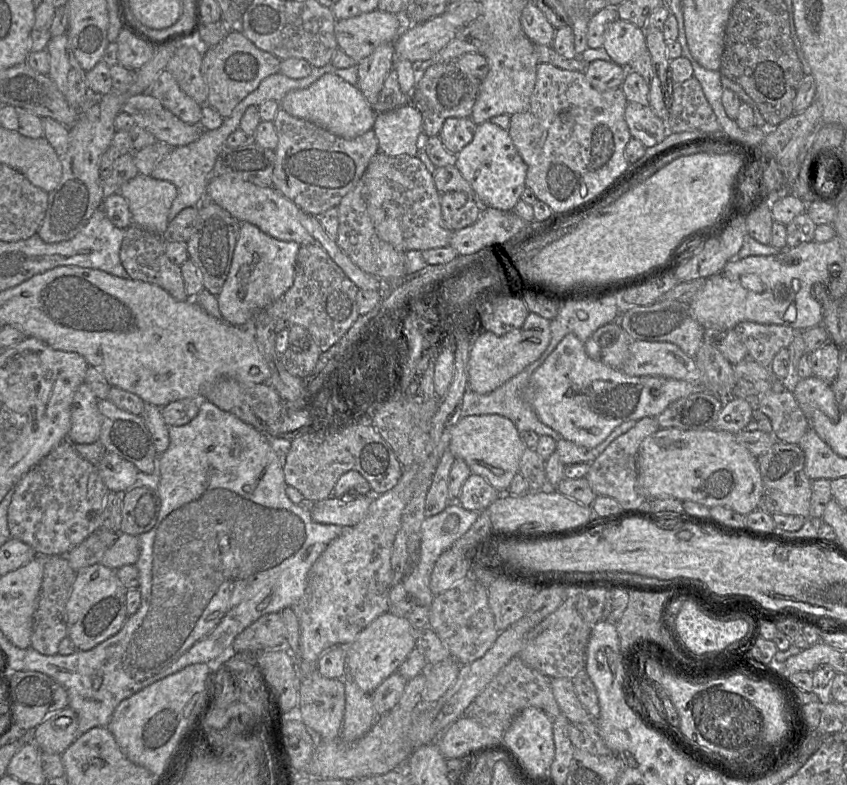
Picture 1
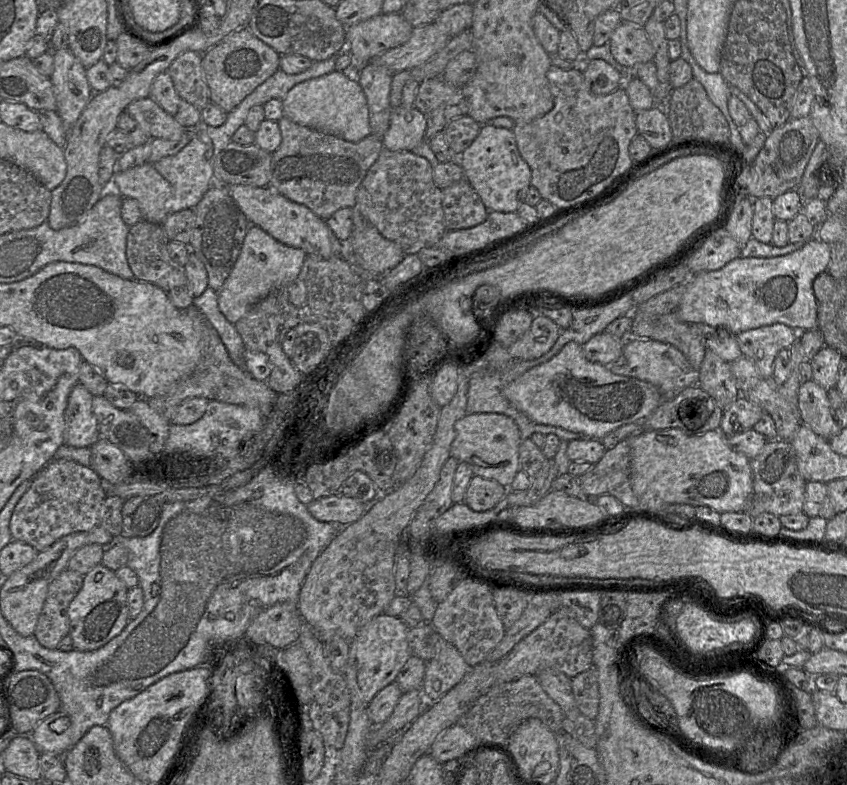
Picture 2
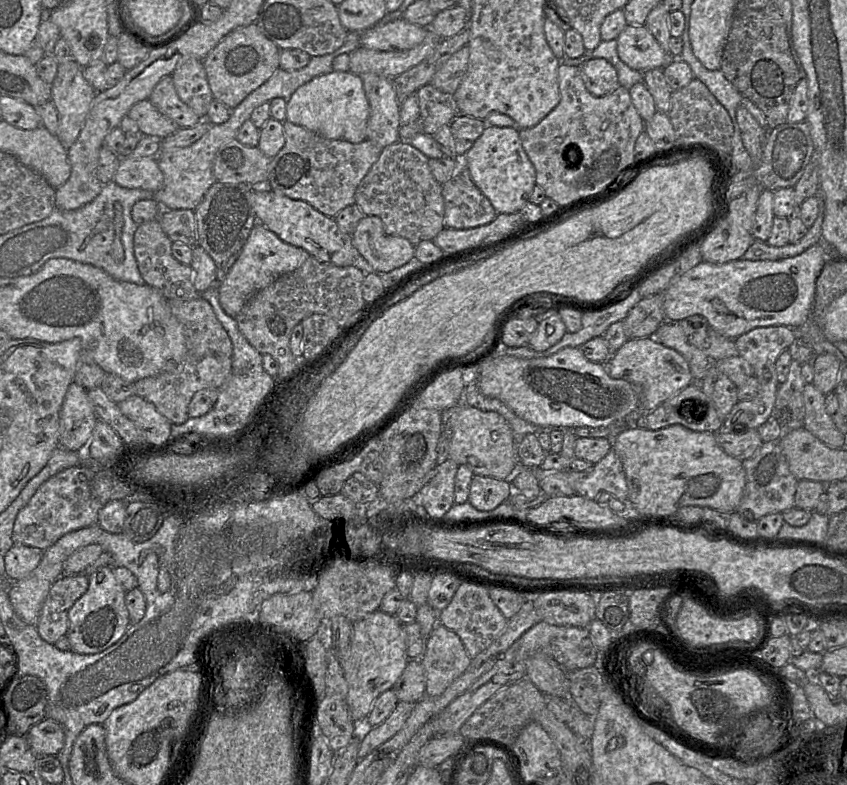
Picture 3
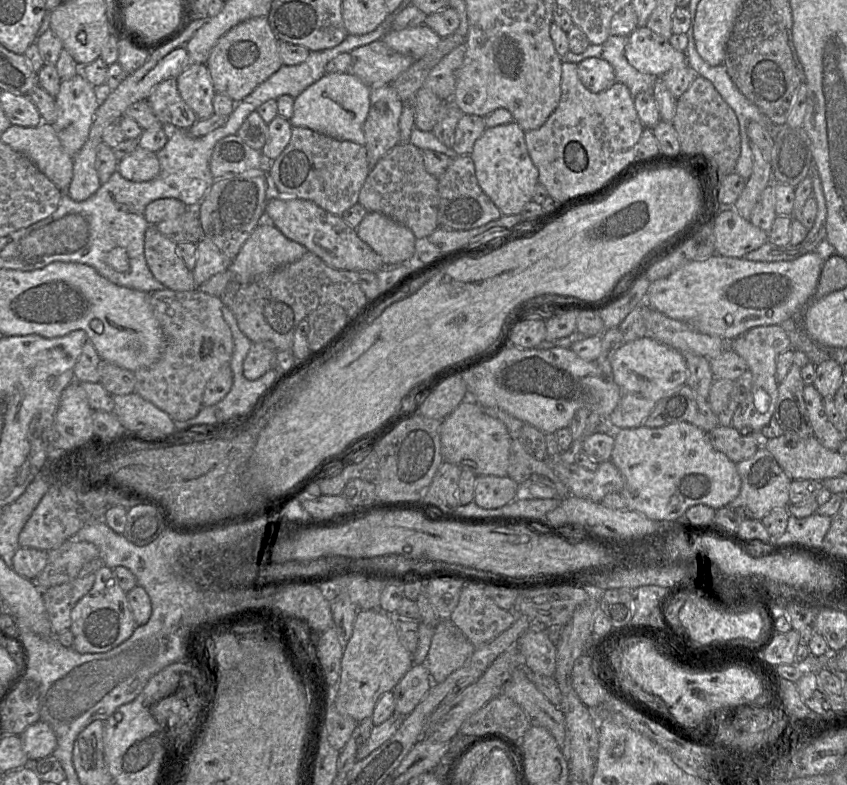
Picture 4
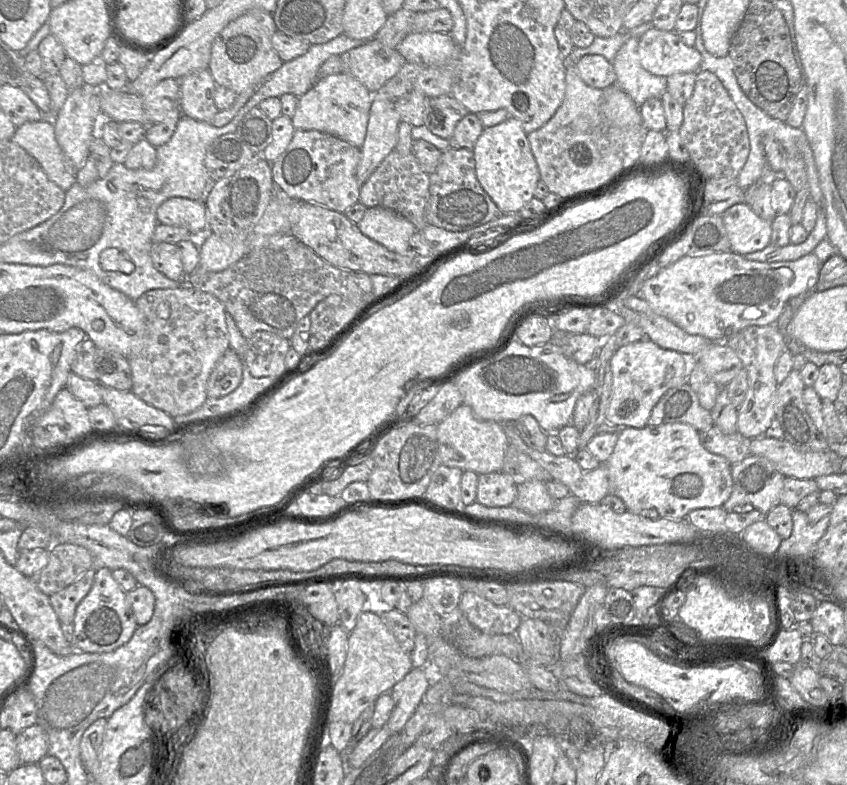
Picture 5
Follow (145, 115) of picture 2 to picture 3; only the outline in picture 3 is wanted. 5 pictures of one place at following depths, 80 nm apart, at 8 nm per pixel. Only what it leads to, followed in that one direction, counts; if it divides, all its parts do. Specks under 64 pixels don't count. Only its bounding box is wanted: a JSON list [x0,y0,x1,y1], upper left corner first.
[127,99,179,139]

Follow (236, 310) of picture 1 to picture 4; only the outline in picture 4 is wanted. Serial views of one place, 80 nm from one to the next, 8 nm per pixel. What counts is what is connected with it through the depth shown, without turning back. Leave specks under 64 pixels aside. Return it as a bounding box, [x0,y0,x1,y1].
[228,223,307,284]

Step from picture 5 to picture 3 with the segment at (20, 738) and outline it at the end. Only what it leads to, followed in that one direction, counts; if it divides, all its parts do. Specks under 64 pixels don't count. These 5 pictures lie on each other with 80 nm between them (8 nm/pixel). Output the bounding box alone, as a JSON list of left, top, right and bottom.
[25,718,65,757]

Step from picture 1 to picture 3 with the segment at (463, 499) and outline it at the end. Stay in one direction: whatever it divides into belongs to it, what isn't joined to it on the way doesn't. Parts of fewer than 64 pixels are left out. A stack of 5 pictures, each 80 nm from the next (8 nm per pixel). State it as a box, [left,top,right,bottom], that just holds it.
[468,475,513,511]

